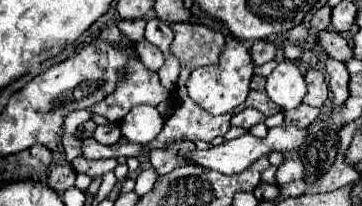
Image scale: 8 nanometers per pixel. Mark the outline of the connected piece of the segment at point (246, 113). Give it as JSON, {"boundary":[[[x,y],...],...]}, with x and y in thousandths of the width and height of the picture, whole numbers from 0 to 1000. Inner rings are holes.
{"boundary":[[[682,524],[641,568],[638,607],[693,626],[702,607],[727,597],[732,578],[735,568],[710,529]]]}

